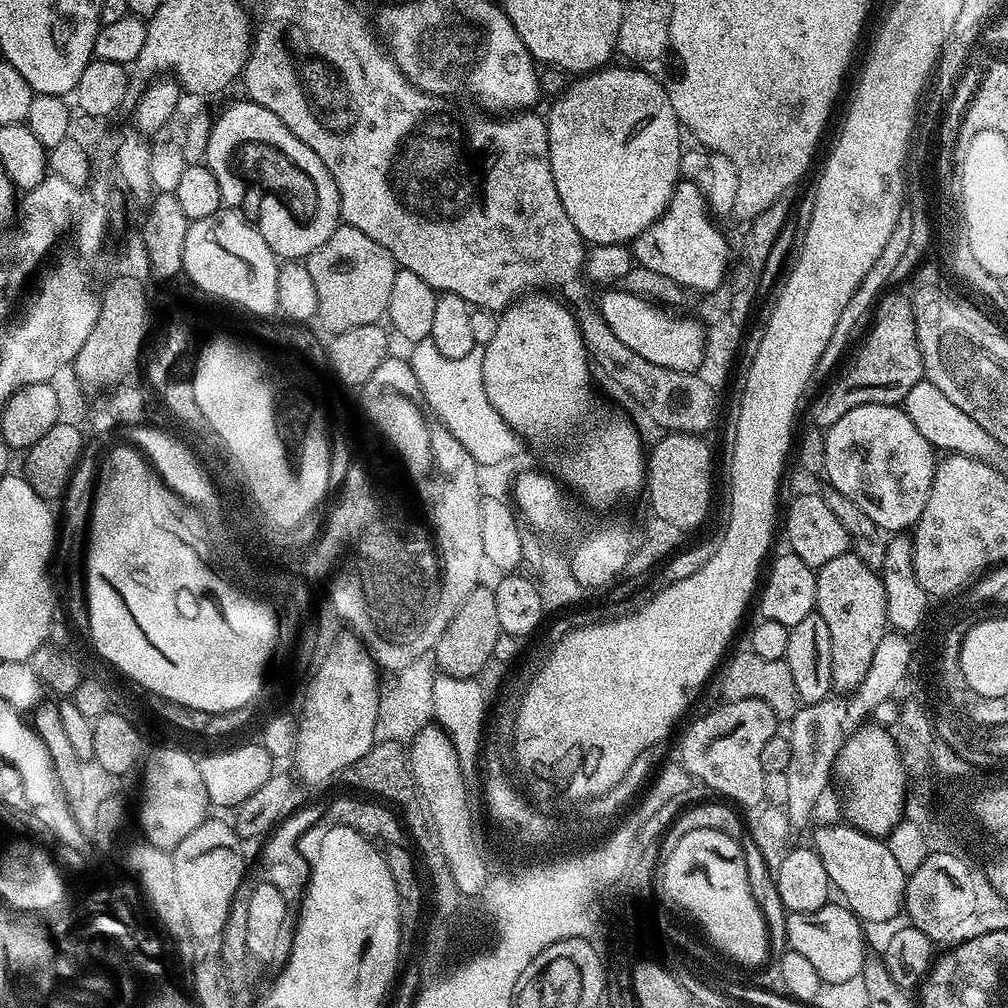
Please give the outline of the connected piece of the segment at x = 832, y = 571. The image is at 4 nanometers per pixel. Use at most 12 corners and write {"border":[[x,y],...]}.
{"border":[[849,550],[818,569],[832,687],[866,678],[890,628],[877,569]]}

